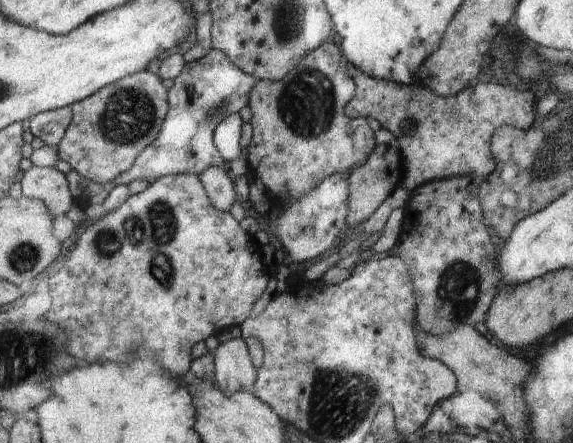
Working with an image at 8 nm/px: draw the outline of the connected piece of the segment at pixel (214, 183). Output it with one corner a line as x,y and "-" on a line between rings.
211,167
200,174
198,178
203,180
211,206
222,213
229,212
237,201
234,179
230,173
224,172
220,168

